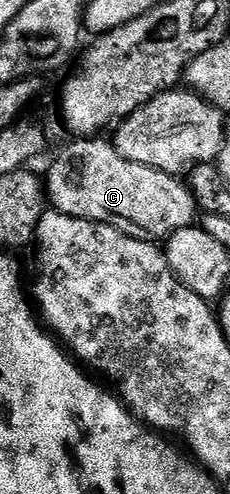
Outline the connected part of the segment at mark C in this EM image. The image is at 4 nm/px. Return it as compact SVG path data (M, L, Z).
M74 139L67 149L58 153L58 158L44 173L44 193L52 204L53 212L72 215L76 219L104 223L108 227L116 227L124 235L141 241L165 242L176 231L189 229L195 224L196 202L194 194L185 184L182 185L177 176L165 173L152 167L144 167L140 163L132 163L115 151L109 140Z

